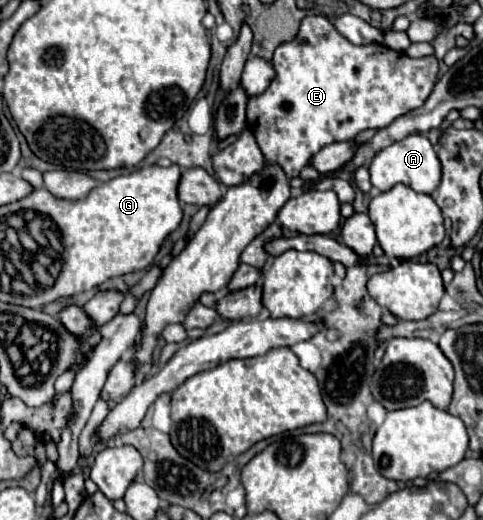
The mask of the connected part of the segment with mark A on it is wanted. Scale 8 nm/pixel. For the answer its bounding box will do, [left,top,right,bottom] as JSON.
[370,133,440,193]

